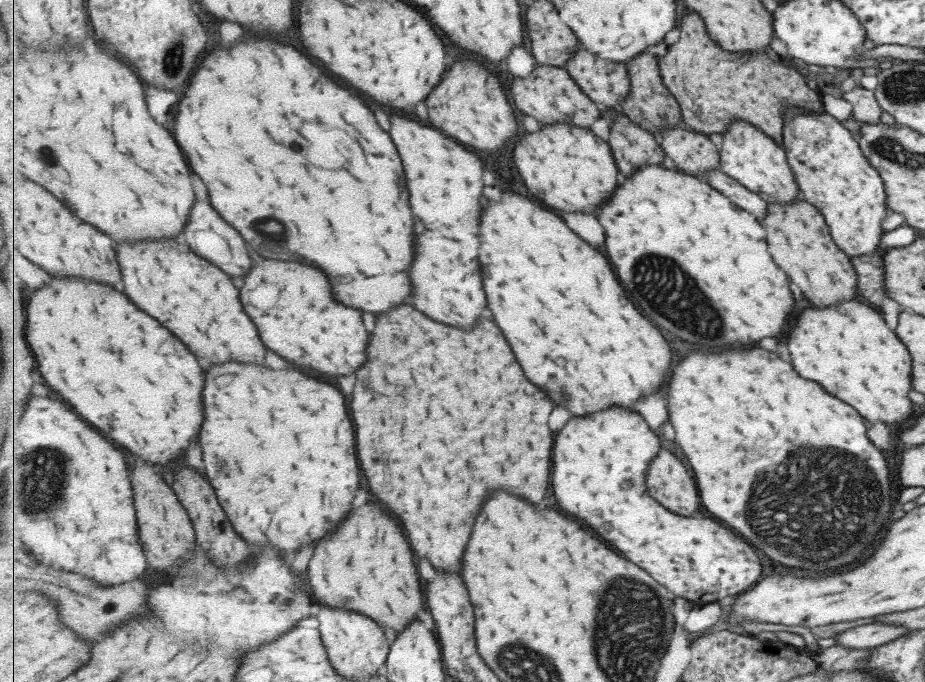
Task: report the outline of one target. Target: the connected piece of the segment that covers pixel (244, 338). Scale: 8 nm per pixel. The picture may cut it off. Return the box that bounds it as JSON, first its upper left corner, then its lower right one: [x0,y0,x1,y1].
[119,240,267,364]

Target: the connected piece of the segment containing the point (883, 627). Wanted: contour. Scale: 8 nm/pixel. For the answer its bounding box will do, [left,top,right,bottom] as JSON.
[835,623,907,648]

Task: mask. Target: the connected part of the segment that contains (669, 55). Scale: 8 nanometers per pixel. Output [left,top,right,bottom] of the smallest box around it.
[659,13,824,145]

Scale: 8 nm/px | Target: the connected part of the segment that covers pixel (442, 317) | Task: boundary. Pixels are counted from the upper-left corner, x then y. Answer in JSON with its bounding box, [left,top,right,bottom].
[409,216,487,328]

